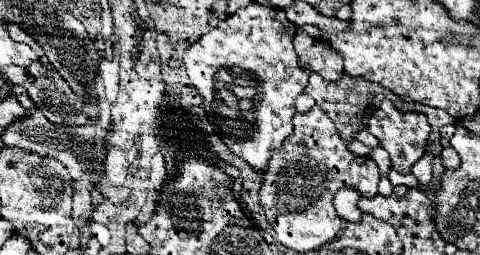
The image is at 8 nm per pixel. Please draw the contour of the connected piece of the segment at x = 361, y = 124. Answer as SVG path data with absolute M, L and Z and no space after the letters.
M309 76L309 84L303 90L307 96L311 96L315 100L315 104L327 112L327 116L333 120L333 124L337 126L337 132L341 136L343 142L349 142L355 138L357 132L361 132L367 126L367 120L371 118L371 114L379 108L379 104L383 100L391 100L397 109L402 112L418 111L427 116L429 124L433 128L442 128L447 124L455 124L455 118L449 116L445 110L439 108L427 108L427 106L419 103L404 102L393 92L385 92L379 88L379 84L369 84L367 80L353 80L349 76L341 76L341 80L337 84L325 84L325 80L321 80L319 76Z

